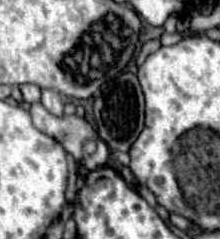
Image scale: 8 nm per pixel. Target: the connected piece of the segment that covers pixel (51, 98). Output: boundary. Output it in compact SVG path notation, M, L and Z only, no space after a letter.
M42 91L42 101L40 101L52 115L64 117L64 103L62 97L56 91Z

